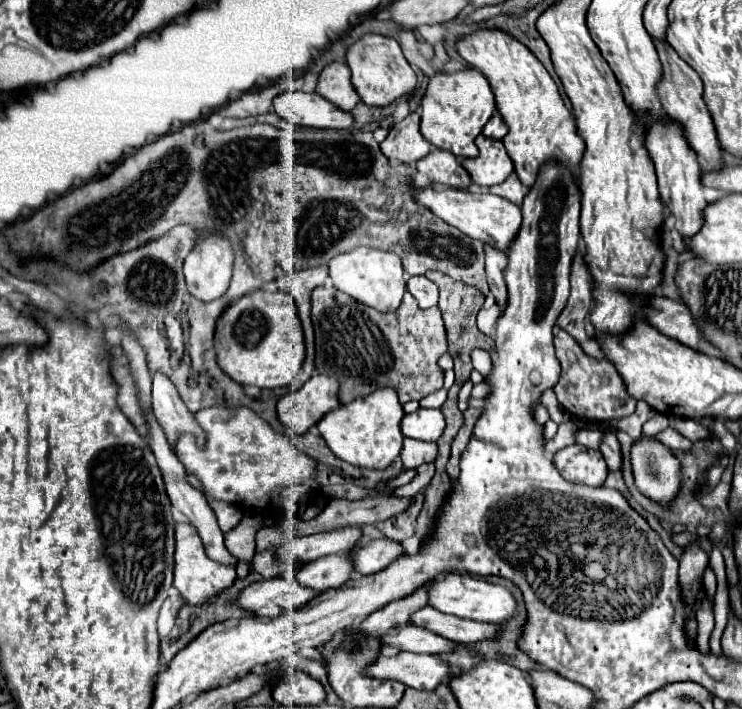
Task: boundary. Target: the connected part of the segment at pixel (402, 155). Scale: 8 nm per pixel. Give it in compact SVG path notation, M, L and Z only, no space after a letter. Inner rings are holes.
M410 113L406 119L394 123L386 141L380 147L388 159L398 159L402 163L420 161L432 149L432 145L420 133L418 113Z

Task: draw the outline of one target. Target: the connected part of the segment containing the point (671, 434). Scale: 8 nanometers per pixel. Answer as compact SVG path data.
M670 427L664 429L664 431L660 431L660 433L656 433L654 437L656 437L658 443L662 443L662 445L666 445L666 447L670 447L670 449L688 451L688 449L692 447L692 443L690 443L686 437L682 437L678 431L674 431L674 429L670 429Z

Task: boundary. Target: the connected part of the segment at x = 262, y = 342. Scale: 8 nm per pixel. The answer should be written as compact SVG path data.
M254 291L244 295L220 317L214 349L220 369L240 385L256 385L260 389L290 385L306 359L304 331L292 297L286 291Z

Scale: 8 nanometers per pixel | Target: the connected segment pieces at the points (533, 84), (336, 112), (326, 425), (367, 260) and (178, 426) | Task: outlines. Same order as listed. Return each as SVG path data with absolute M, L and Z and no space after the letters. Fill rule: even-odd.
M478 29L462 35L456 43L456 51L488 79L494 91L496 109L508 125L508 133L502 143L514 161L520 181L530 187L536 181L540 165L550 159L558 159L568 169L576 171L584 153L584 141L576 131L572 113L560 97L558 85L538 57L502 29Z
M286 91L274 97L274 111L292 125L318 129L350 129L354 117L318 93Z
M376 389L368 397L360 397L348 405L342 405L328 413L320 423L318 431L328 441L328 447L336 457L348 461L360 469L386 469L402 451L402 431L400 421L404 417L402 403L394 389Z
M356 247L344 255L336 255L330 261L328 269L334 287L348 293L350 297L354 297L364 305L370 305L378 311L394 311L402 303L402 295L406 291L406 279L400 257L396 253L370 247Z
M154 373L152 377L152 407L154 407L154 413L156 413L156 419L160 421L160 425L164 425L164 433L168 433L168 441L172 445L172 441L176 439L176 433L180 431L188 431L188 433L194 433L202 445L202 439L204 439L204 433L200 433L200 427L196 427L196 423L192 421L192 413L188 411L188 407L184 405L182 397L178 395L174 383L164 375L164 373Z

